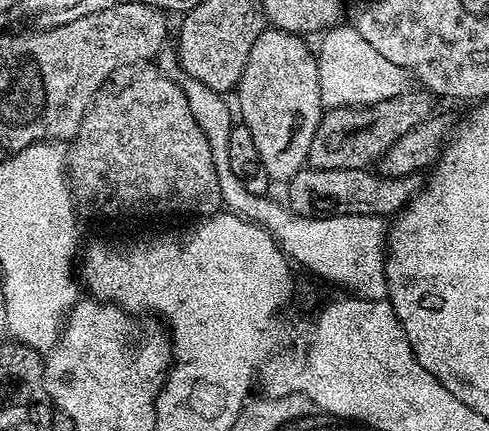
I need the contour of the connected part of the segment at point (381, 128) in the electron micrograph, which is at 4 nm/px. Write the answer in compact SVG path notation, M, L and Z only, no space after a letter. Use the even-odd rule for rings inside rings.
M408 90L397 98L366 106L326 109L317 126L317 134L313 134L307 164L321 170L370 169L383 157L385 150L389 150L389 146L397 142L397 138L409 134L409 130L413 130L432 115L432 93L418 91Z

